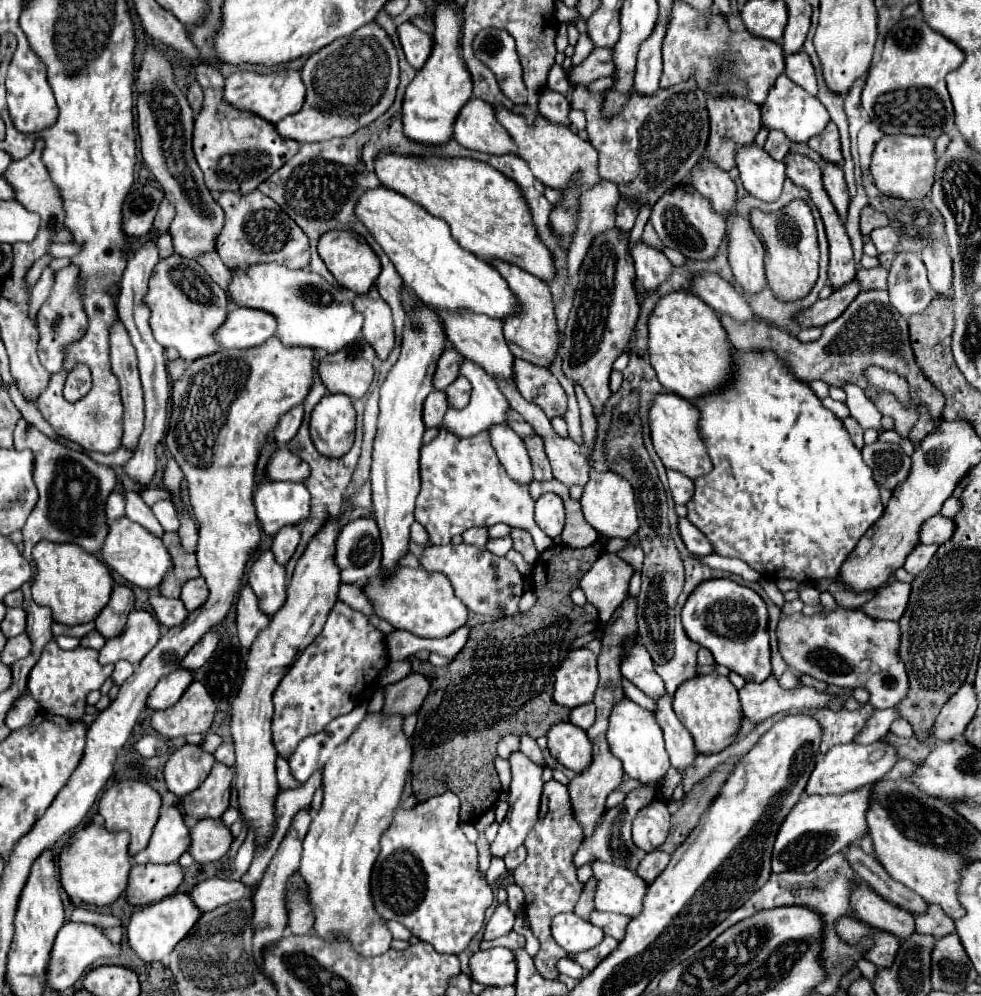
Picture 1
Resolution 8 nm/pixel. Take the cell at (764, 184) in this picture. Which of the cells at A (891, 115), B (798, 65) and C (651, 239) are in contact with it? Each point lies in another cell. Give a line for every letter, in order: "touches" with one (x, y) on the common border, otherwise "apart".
A: apart
B: apart
C: apart

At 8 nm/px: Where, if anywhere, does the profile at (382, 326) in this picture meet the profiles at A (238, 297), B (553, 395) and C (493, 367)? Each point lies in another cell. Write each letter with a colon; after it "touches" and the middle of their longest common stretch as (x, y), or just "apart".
A: touches (362, 315)
B: apart
C: apart

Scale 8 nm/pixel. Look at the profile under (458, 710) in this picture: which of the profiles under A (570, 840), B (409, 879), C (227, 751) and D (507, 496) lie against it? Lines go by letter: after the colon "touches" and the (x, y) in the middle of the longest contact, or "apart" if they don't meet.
A: apart
B: touches (443, 793)
C: apart
D: touches (547, 547)

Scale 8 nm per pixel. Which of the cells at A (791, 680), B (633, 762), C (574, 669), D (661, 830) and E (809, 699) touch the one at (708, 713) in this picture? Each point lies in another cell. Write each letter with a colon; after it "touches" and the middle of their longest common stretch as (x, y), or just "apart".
A: apart
B: apart
C: apart
D: apart
E: touches (740, 704)

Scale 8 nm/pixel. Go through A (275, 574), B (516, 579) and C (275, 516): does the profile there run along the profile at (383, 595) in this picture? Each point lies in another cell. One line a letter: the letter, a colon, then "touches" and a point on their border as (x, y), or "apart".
A: apart
B: touches (450, 583)
C: apart

